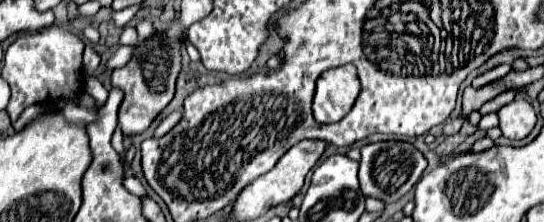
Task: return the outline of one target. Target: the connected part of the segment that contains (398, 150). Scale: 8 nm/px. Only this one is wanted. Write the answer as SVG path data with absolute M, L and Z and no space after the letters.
M380 141L362 147L358 177L360 177L362 193L366 197L380 199L384 203L394 203L420 181L424 169L426 169L426 159L414 145L406 141Z

